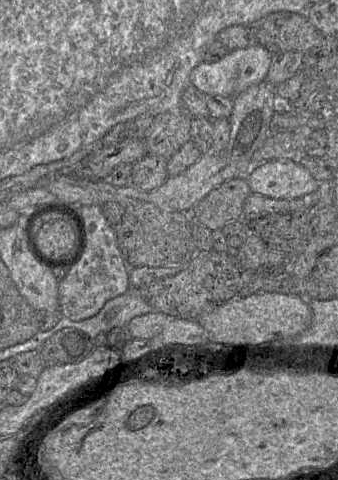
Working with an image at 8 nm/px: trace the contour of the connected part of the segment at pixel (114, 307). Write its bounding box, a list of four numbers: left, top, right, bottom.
[50,287,155,339]

